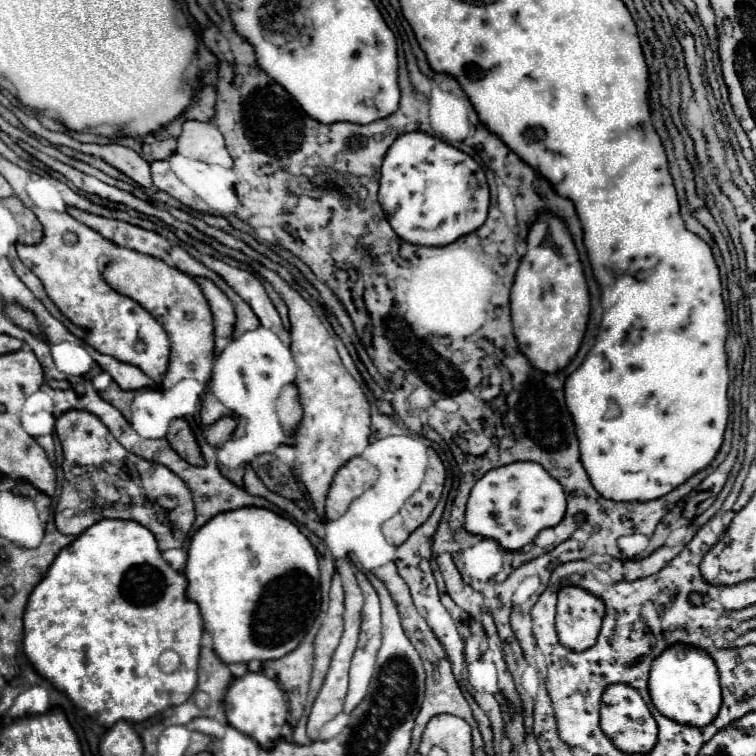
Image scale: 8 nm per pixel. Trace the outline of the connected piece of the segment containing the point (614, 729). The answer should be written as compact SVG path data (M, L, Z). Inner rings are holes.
M610 684L602 692L600 728L616 744L618 750L630 752L630 754L650 752L656 744L656 734L658 734L656 720L652 718L646 702L642 700L640 692L636 692L636 688L632 688L630 684Z

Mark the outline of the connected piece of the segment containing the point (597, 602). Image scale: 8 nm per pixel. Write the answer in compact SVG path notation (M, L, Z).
M564 586L558 592L556 632L566 648L576 652L590 648L600 632L604 602L580 586Z

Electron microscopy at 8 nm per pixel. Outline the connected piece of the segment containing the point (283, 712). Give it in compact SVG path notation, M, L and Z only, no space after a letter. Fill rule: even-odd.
M248 672L244 678L234 680L226 692L224 708L226 708L228 724L232 728L236 728L238 732L256 740L260 744L260 748L264 748L264 750L268 750L268 748L272 748L272 744L276 744L276 740L280 738L280 728L286 724L286 716L288 716L288 704L286 704L284 692L280 690L276 680L270 680L262 672L260 674Z

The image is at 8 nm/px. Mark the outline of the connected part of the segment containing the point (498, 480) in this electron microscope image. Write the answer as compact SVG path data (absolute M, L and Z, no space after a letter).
M512 462L486 472L472 488L466 504L466 530L494 538L514 552L534 540L542 528L556 526L565 516L566 494L560 483L536 462Z

